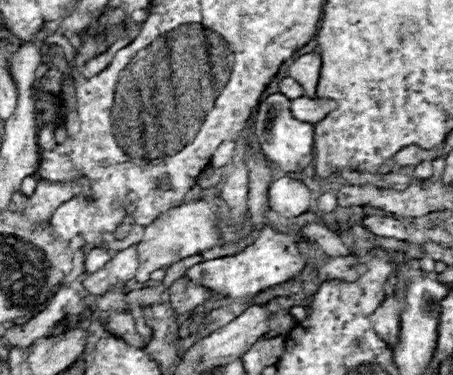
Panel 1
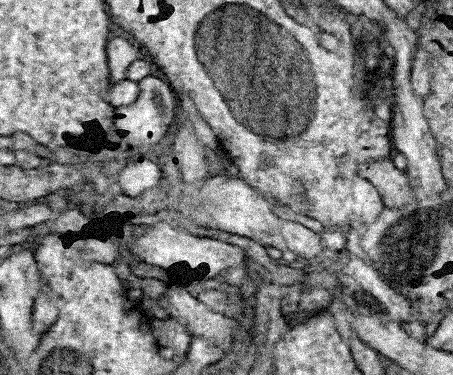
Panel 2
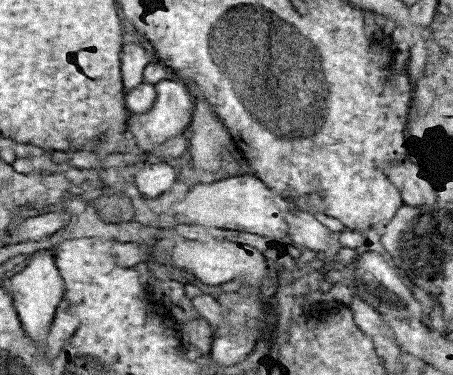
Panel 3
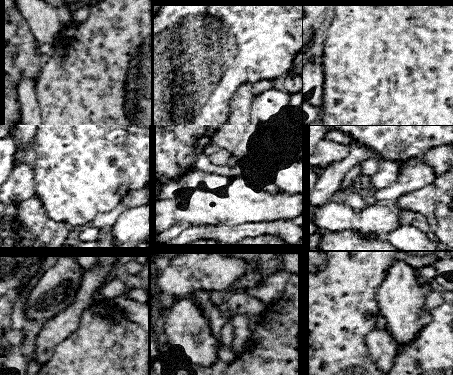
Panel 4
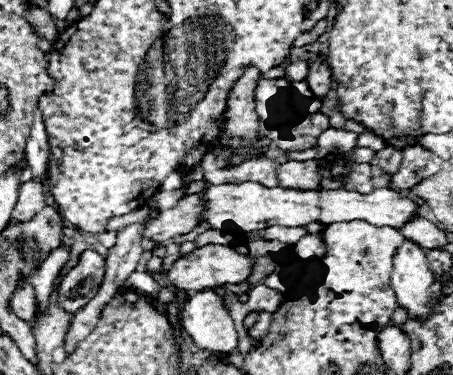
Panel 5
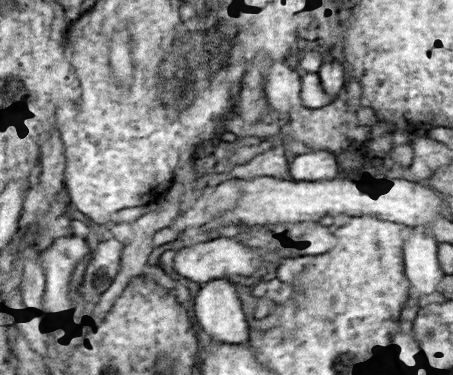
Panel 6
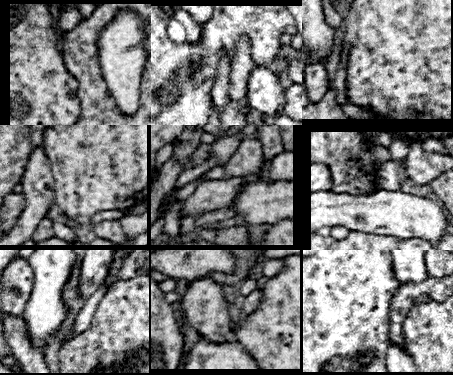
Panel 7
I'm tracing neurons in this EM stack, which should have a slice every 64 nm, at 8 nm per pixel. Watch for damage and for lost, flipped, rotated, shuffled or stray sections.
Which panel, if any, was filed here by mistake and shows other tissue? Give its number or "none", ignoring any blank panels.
none

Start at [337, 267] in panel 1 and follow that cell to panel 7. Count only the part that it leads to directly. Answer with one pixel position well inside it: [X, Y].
[287, 238]

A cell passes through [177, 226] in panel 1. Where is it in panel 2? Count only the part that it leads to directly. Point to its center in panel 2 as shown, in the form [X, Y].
[225, 204]

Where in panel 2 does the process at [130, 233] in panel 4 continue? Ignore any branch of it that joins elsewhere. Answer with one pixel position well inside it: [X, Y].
[302, 242]

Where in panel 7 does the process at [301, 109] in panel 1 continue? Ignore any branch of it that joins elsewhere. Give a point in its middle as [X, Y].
[296, 108]

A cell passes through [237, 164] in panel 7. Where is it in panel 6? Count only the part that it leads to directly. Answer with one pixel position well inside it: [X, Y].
[275, 164]

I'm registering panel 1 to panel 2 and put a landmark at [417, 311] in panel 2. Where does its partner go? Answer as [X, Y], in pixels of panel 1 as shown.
[15, 336]

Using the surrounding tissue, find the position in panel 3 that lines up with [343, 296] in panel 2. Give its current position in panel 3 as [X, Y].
[364, 293]

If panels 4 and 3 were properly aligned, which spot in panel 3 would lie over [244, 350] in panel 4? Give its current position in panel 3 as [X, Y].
[185, 342]

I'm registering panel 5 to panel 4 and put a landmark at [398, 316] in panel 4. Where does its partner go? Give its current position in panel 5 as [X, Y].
[409, 305]

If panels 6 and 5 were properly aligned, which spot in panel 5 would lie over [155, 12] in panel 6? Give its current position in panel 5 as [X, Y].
[142, 19]

